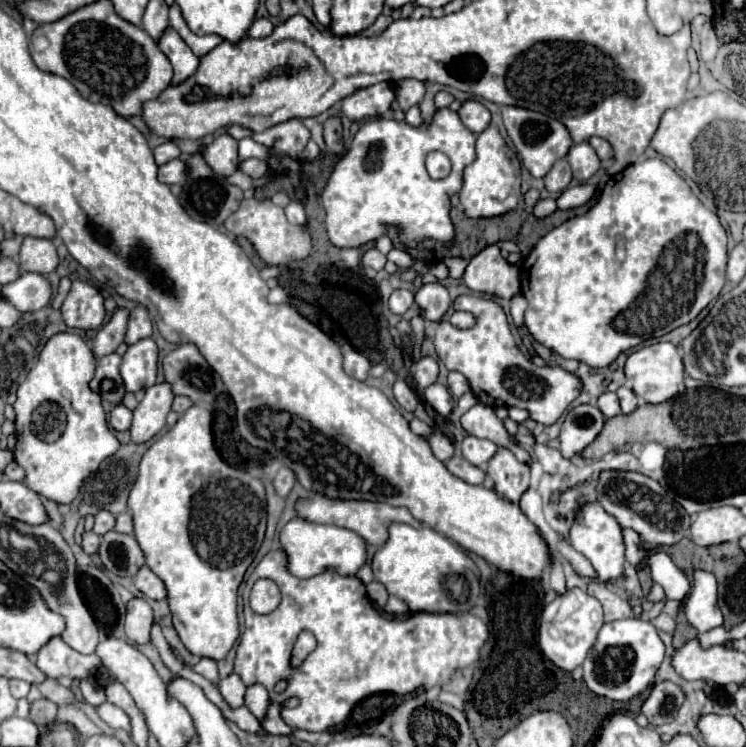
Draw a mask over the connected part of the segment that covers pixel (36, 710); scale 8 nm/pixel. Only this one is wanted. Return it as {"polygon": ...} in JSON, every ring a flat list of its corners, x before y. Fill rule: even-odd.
{"polygon":[[35,700,31,704,31,710,29,710,29,718,41,728,45,730,51,722,55,722,55,716,57,716,57,706,49,700]]}

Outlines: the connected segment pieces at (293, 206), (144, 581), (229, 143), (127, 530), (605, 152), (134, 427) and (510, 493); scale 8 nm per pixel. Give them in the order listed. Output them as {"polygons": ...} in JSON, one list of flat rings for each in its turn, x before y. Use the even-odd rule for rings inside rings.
{"polygons":[[[291,202,287,208,285,208,285,214,287,214,287,220,291,224,297,224,297,226,305,226,305,210,299,202]],[[141,566,141,570,135,574,133,582,147,598,161,600,167,596,167,590,165,590,165,584,161,582,161,578,157,574,153,574,147,566]],[[229,134,217,136,203,152,205,162,221,176,231,176,237,170,237,140]],[[129,512,117,516,117,526,115,526,117,532,123,532,123,534,133,534,133,518]],[[589,138,589,144,595,148,595,152,597,152,597,156,601,160,613,158,613,148,611,148,611,144,607,140,603,140,603,138]],[[167,382,155,384,145,390,143,400,133,410,133,424,129,428,131,440,135,444,147,442,161,432,167,414,171,412,171,402,173,402,173,392]],[[501,448,497,450,497,454,489,460,487,464,487,474,491,476,491,480,495,482,495,492,501,494,505,500,509,502,519,502,521,494,529,488,529,466,527,464,521,464,511,450,507,448]]]}

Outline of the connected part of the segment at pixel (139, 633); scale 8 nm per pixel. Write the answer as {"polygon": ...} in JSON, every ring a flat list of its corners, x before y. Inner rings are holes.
{"polygon":[[133,598,127,602,127,616,125,616,125,634,135,644,149,642,149,630,153,624,153,610,143,598]]}

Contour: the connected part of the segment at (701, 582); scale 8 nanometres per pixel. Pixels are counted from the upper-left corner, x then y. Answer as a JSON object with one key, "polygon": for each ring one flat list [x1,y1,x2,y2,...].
{"polygon":[[693,570,693,586,689,596,683,600,683,612,687,622,697,632,723,626,723,614,717,606,717,580,707,570]]}

